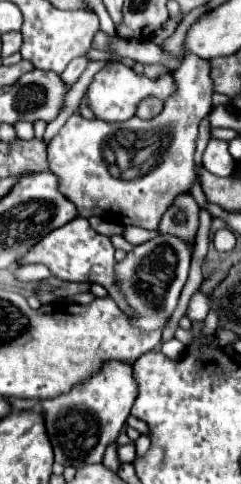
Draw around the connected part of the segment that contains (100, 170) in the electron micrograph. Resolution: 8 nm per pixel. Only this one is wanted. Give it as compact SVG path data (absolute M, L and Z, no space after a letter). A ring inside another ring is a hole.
M187 54L173 72L173 80L177 82L177 92L165 100L163 110L155 118L141 120L133 116L125 122L111 124L73 114L49 142L49 170L59 176L61 192L77 206L83 218L101 216L123 226L157 230L161 216L175 198L191 192L195 182L193 156L199 122L213 108L211 96L215 90L209 76L209 60ZM109 144L127 144L135 154L135 166L143 166L143 178L123 180L121 176L113 176L103 158L103 150Z

